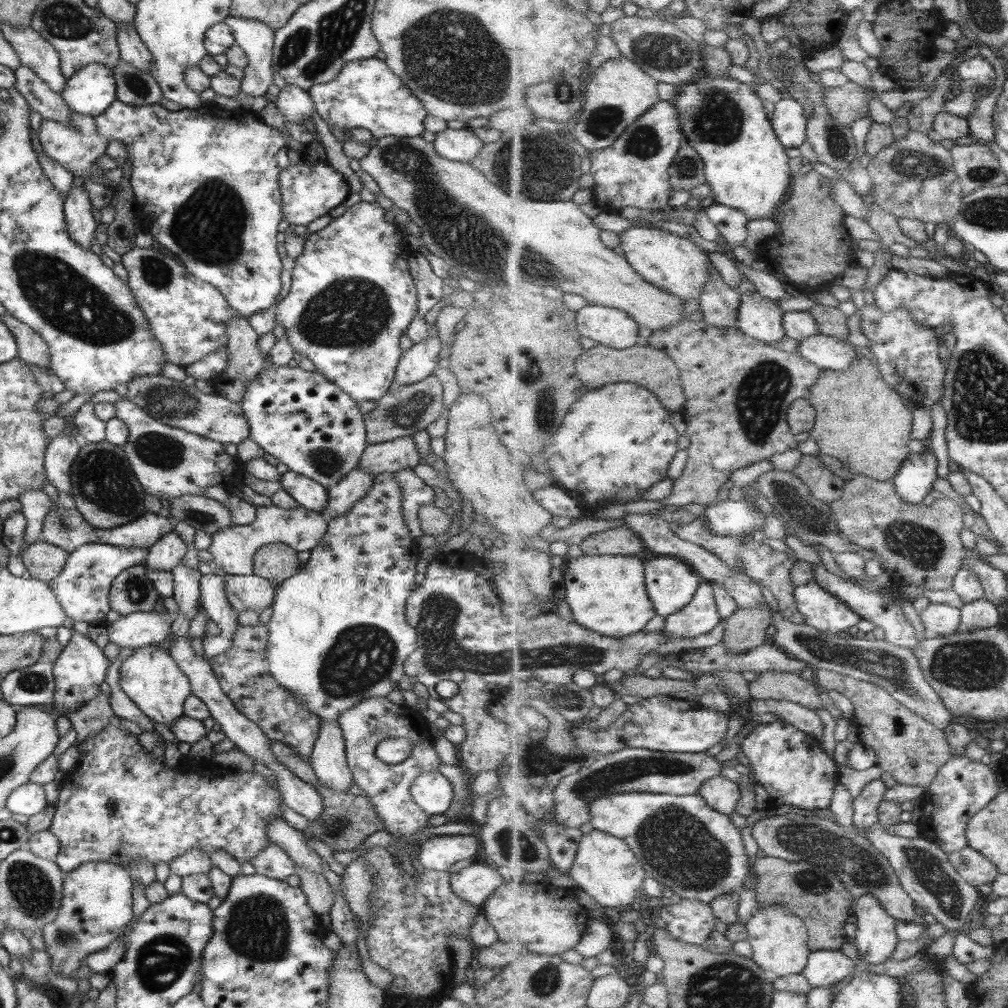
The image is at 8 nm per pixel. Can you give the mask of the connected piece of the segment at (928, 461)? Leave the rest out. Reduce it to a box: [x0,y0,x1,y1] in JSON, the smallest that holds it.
[892,440,938,504]

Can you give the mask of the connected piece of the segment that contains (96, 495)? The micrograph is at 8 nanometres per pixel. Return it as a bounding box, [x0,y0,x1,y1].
[68,440,149,530]

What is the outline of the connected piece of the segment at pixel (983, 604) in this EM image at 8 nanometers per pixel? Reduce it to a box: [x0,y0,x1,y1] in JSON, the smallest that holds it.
[961,598,1001,631]

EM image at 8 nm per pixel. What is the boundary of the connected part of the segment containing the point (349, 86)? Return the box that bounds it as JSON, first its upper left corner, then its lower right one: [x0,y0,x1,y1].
[306,57,426,138]

